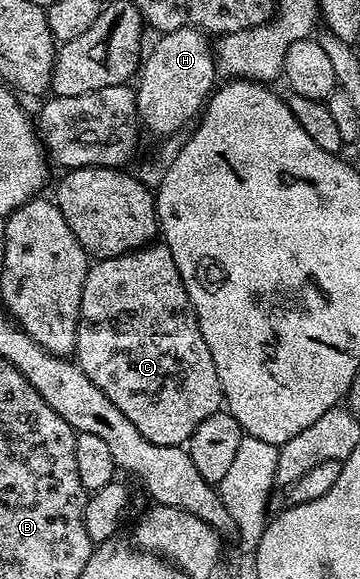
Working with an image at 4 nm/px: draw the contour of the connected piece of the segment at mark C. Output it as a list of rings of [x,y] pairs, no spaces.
[[[152,243],[142,251],[126,257],[104,257],[96,260],[88,268],[85,275],[85,287],[81,291],[81,307],[79,308],[79,326],[75,328],[75,353],[77,354],[77,364],[93,383],[137,427],[137,431],[149,443],[157,445],[183,445],[190,442],[193,431],[201,427],[209,415],[220,412],[224,408],[223,392],[221,391],[221,379],[217,379],[217,367],[213,367],[213,355],[209,355],[209,343],[205,343],[205,335],[201,335],[201,327],[195,318],[195,308],[191,306],[189,295],[185,291],[185,283],[181,283],[181,275],[177,271],[177,263],[173,263],[173,255],[169,247],[162,243]]]

